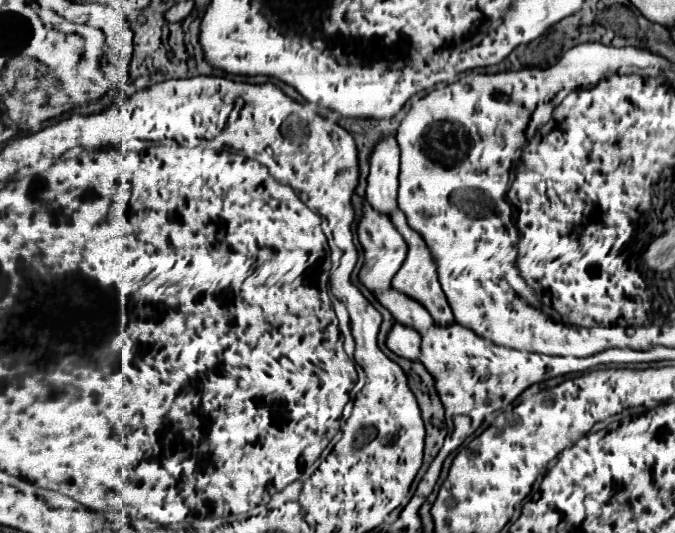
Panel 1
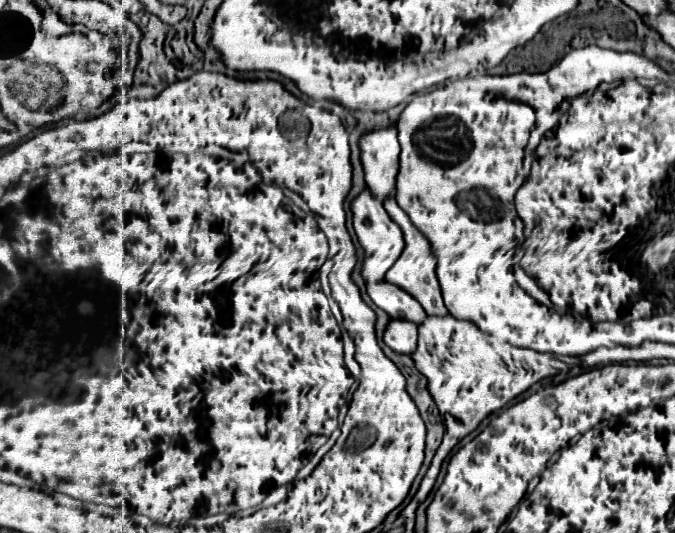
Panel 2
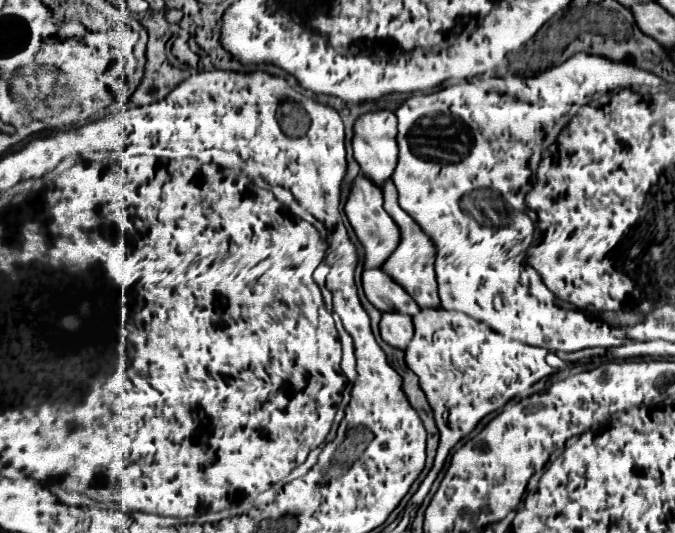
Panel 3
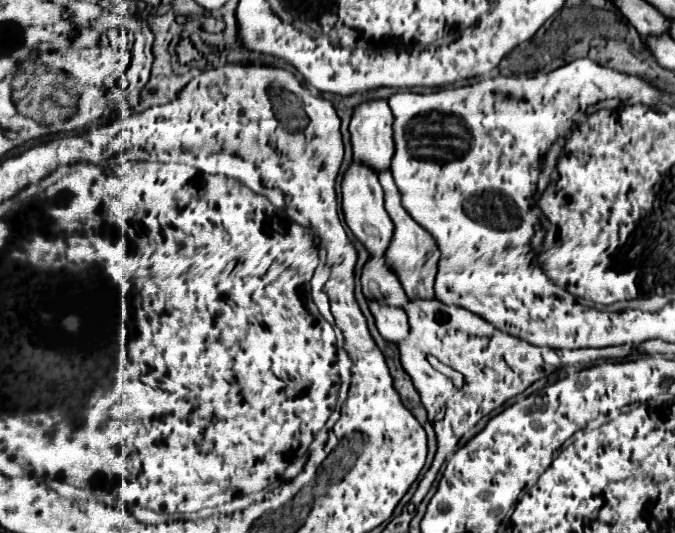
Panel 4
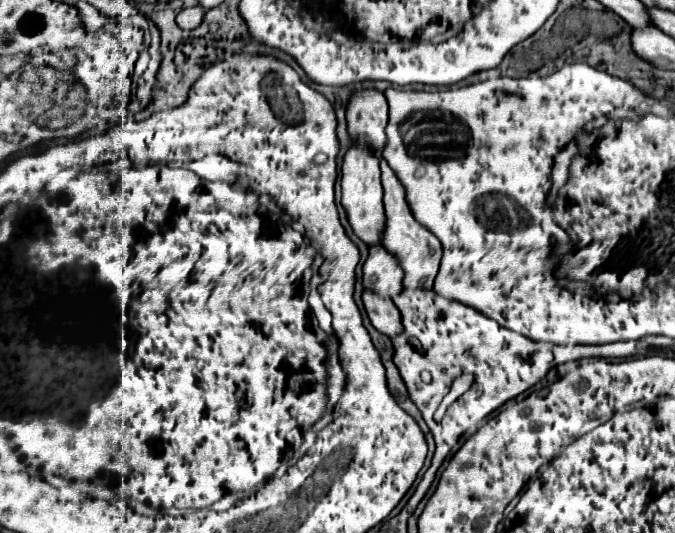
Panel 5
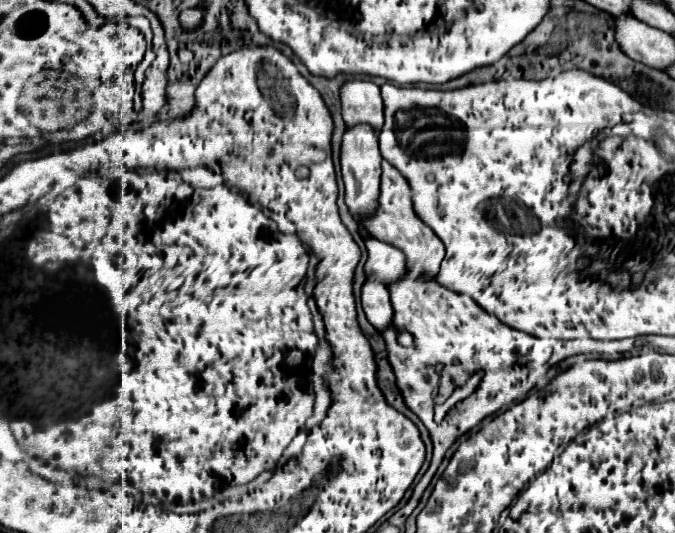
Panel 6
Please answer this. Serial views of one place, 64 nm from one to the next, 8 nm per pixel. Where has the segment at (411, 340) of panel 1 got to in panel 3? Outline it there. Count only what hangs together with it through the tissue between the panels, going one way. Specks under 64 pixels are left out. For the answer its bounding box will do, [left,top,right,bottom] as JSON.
[380,312,414,350]

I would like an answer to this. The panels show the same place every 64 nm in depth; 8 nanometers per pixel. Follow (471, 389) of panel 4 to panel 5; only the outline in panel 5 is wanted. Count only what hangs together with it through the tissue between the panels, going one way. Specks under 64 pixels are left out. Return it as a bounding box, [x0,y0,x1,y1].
[392,290,555,488]

